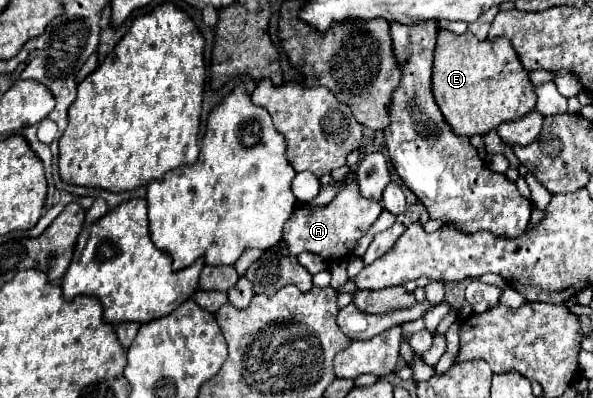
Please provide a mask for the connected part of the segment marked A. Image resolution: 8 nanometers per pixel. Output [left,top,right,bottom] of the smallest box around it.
[284,172,382,262]

